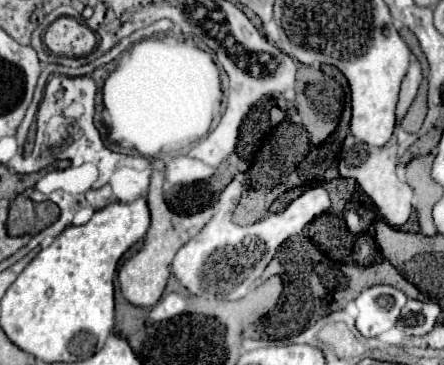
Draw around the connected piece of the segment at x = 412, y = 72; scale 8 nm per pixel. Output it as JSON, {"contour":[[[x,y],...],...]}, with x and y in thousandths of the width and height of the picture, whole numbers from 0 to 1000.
{"contour":[[[930,151],[921,195],[917,195],[917,205],[912,205],[908,227],[903,227],[903,260],[899,260],[899,288],[894,288],[894,326],[908,326],[908,315],[917,310],[921,288],[930,282],[930,271],[939,260],[944,227],[948,227],[948,178],[944,178],[939,156]]]}

